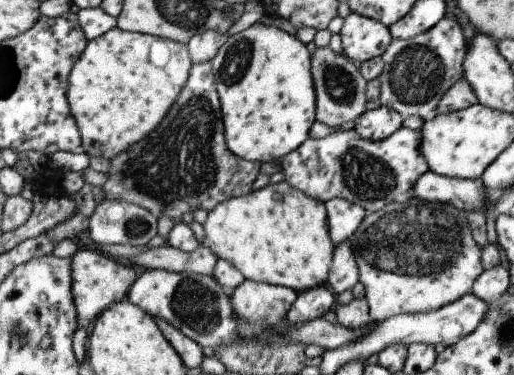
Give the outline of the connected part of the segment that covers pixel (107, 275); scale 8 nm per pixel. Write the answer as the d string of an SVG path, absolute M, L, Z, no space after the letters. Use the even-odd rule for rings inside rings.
M90 249L76 250L70 257L71 292L75 305L76 321L79 327L89 330L93 320L110 304L119 302L127 295L134 283L134 268L122 261L114 260L102 252Z

